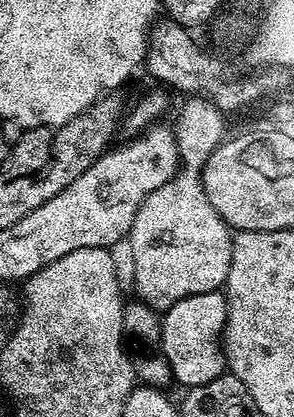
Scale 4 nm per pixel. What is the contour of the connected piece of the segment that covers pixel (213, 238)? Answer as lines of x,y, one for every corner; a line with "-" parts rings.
190,95
185,98
182,110
178,113
178,122
173,122
174,137
178,140
178,151
184,164
164,187
156,187
148,199
136,211
136,219
130,228
128,244
134,256
134,289
137,300
143,301
153,309
165,311
171,309
177,301
201,293
213,293
221,290
226,283
228,267
232,263
232,230
223,217
208,203
202,186
202,167
212,155
217,145
221,145
226,133
227,114
209,99
201,95

